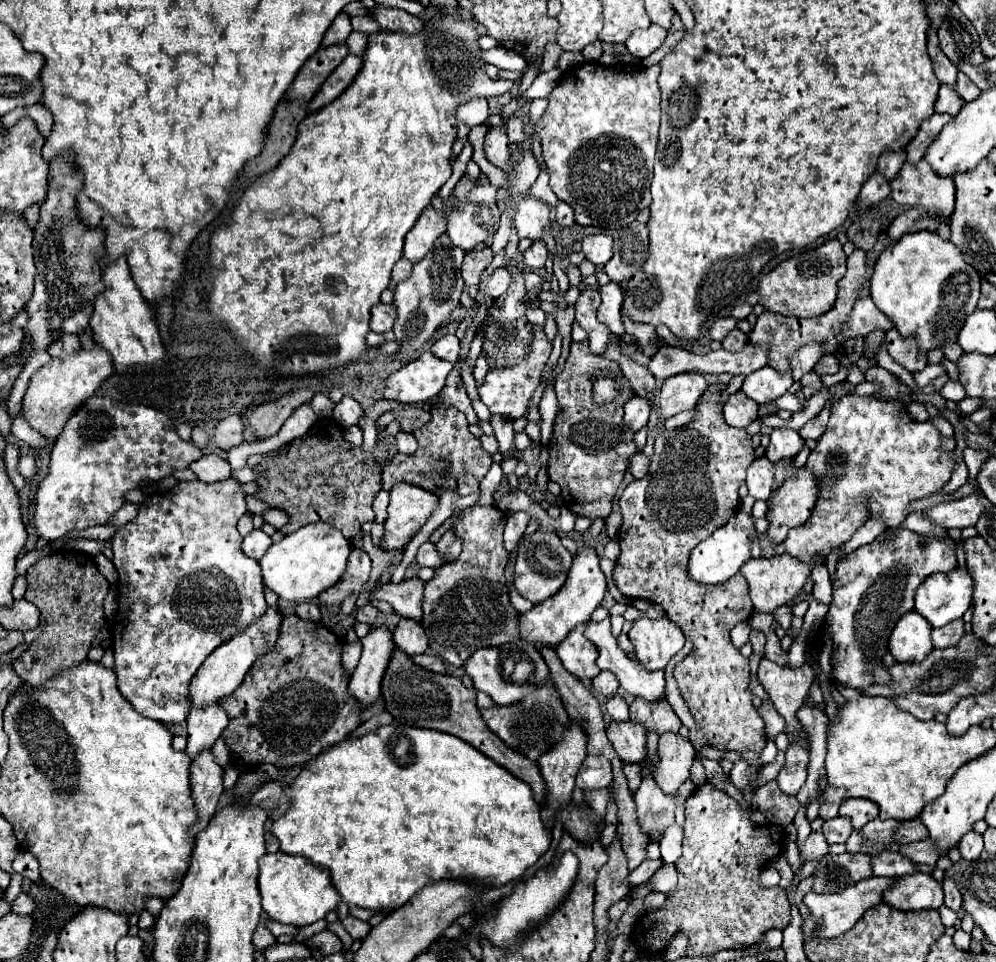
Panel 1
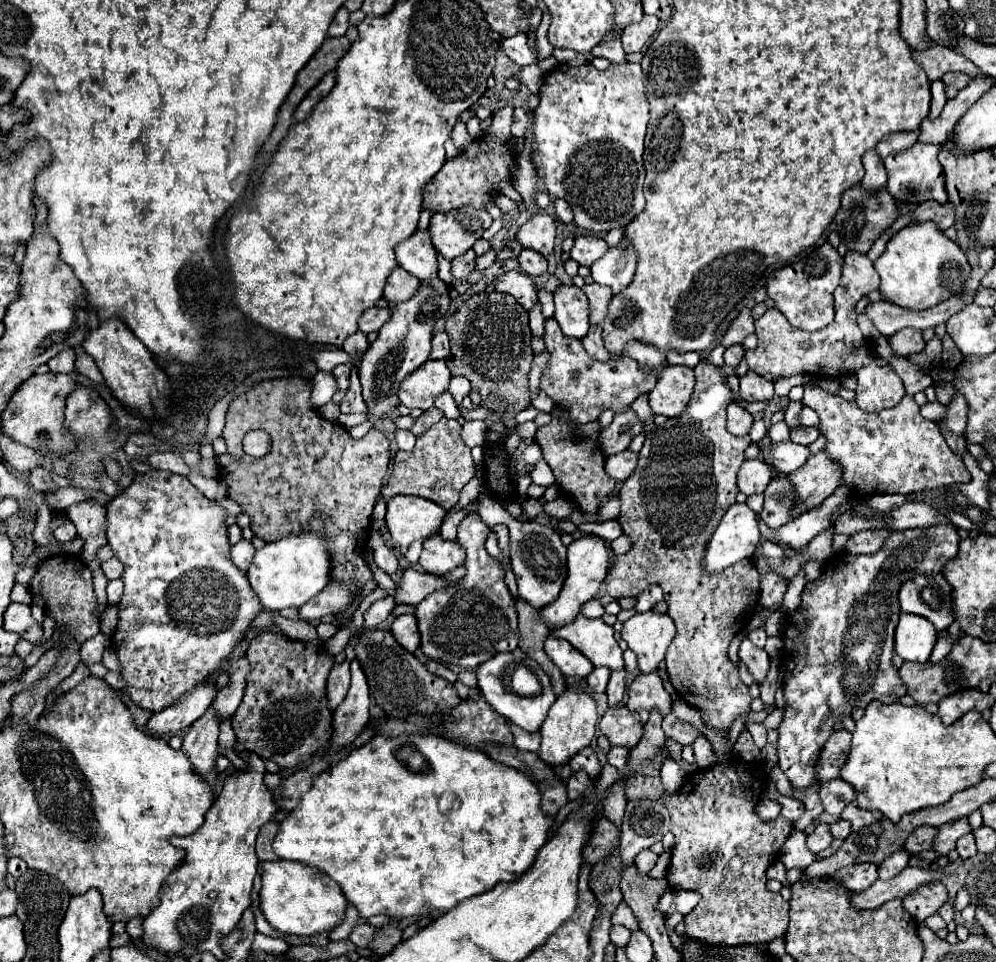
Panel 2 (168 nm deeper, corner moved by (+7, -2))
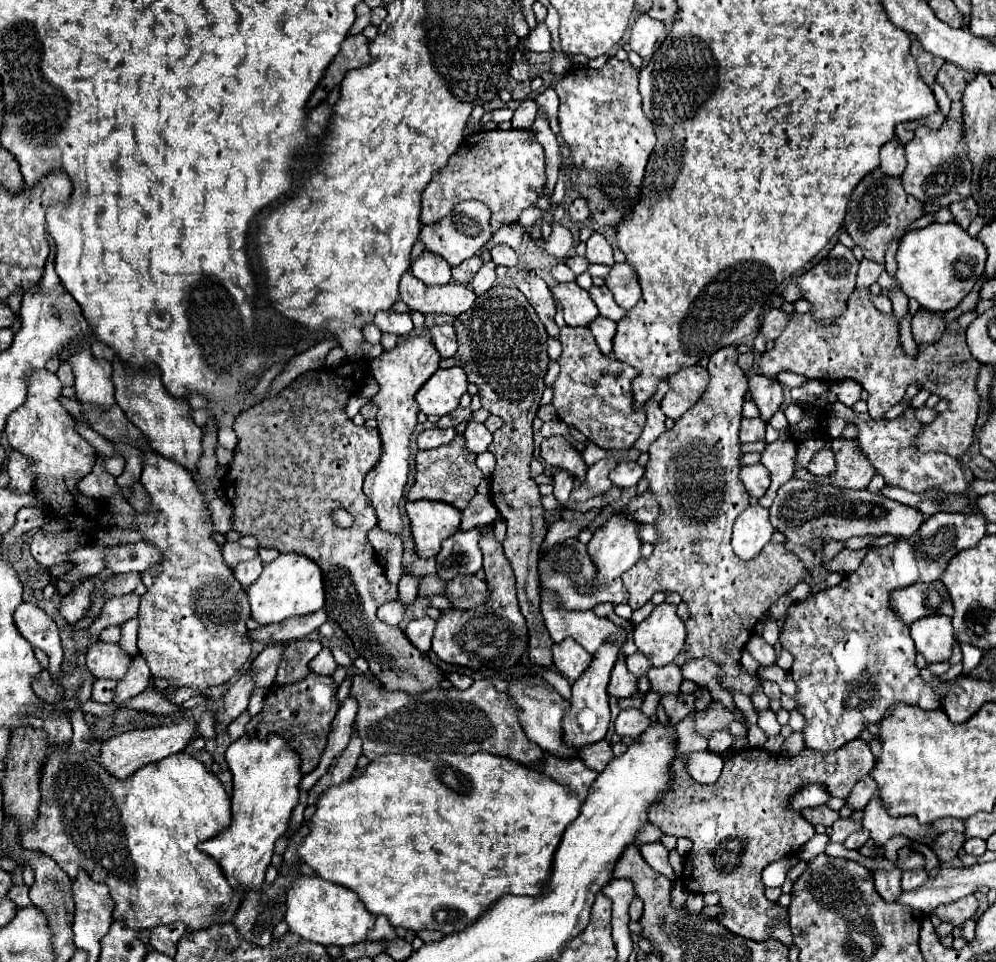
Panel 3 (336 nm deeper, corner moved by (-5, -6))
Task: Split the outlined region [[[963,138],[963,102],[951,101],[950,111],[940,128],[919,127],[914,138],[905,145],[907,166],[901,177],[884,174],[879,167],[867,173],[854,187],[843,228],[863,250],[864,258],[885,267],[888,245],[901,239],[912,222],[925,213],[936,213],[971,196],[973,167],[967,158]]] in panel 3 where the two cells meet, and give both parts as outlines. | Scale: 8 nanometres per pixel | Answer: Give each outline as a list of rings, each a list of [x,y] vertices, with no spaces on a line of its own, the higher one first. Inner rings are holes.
[[[951,101],[951,108],[938,129],[919,127],[914,138],[905,145],[907,166],[901,174],[903,190],[924,206],[925,213],[936,213],[949,208],[954,202],[971,196],[973,167],[964,145],[963,102]]]
[[[879,167],[867,173],[854,187],[848,201],[843,228],[846,228],[856,246],[863,250],[864,258],[885,267],[888,245],[901,239],[908,231],[908,226],[924,215],[922,203],[903,190],[901,177],[884,174]]]

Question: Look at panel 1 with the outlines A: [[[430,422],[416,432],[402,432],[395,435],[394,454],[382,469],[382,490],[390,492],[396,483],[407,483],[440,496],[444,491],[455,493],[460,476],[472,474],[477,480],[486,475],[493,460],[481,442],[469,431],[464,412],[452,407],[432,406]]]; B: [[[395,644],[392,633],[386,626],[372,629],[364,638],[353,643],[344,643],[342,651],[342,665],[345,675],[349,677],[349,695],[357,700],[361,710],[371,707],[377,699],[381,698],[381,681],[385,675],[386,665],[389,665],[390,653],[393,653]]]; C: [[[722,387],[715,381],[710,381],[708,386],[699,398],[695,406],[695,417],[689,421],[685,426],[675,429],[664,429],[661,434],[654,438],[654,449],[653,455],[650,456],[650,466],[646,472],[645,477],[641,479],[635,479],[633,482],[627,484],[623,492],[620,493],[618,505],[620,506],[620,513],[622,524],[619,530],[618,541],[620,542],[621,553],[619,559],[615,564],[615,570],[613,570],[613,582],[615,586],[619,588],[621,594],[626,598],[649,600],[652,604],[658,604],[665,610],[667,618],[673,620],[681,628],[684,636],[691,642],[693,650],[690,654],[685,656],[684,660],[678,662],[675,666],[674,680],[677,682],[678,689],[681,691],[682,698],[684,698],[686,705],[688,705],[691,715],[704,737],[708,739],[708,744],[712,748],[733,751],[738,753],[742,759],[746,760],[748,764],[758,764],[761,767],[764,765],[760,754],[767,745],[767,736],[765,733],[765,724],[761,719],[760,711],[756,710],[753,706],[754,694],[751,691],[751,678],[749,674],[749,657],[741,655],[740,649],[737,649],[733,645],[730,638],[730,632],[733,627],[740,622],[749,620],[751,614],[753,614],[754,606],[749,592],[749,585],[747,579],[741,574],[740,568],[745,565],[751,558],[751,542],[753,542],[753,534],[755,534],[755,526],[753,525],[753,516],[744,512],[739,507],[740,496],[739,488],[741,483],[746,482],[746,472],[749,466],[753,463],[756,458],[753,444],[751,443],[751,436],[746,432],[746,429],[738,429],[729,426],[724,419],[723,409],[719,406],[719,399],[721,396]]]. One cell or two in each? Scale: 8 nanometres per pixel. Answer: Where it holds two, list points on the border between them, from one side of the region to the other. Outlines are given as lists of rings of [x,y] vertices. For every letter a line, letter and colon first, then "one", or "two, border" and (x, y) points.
A: two, border (413, 433), (412, 435), (417, 442), (416, 450), (409, 454), (395, 451)
B: two, border (360, 639), (360, 656), (350, 677)
C: two, border (740, 509), (690, 552), (687, 564), (688, 574), (701, 583), (721, 583), (740, 571)

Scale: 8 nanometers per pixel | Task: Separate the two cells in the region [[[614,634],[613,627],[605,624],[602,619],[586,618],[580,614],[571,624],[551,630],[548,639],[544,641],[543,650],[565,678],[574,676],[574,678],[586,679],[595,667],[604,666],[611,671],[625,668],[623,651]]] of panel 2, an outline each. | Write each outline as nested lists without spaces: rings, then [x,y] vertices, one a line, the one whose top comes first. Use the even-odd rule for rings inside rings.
[[[583,614],[578,615],[571,624],[550,631],[551,636],[570,642],[595,667],[604,666],[611,671],[625,668],[623,651],[614,634],[613,627],[602,619],[586,618]]]
[[[549,635],[544,641],[543,650],[565,678],[574,676],[574,678],[586,679],[595,668],[582,652],[562,638]]]

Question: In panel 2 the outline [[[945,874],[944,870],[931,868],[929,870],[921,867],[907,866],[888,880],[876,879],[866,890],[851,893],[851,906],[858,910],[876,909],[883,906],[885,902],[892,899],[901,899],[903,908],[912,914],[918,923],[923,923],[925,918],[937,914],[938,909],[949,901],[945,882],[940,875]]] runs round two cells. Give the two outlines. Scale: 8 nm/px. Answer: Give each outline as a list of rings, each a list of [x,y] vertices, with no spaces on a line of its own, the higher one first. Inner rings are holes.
[[[907,866],[888,880],[876,879],[866,890],[851,893],[851,906],[858,910],[876,909],[892,899],[903,899],[909,892],[928,882],[942,881],[944,870]]]
[[[944,881],[928,882],[901,899],[903,908],[912,914],[918,923],[937,914],[938,909],[949,901]]]

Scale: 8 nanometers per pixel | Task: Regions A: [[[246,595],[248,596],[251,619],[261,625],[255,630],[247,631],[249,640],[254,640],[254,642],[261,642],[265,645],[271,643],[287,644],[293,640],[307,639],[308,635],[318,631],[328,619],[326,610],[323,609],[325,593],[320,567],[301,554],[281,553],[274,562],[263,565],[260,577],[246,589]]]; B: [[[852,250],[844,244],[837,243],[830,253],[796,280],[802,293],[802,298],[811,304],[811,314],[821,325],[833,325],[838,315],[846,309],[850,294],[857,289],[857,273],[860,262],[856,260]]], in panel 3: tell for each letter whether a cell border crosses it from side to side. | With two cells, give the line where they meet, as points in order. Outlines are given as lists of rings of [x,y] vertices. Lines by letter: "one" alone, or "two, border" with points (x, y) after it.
A: two, border (322, 609), (317, 609), (304, 616), (293, 616), (261, 626)
B: one

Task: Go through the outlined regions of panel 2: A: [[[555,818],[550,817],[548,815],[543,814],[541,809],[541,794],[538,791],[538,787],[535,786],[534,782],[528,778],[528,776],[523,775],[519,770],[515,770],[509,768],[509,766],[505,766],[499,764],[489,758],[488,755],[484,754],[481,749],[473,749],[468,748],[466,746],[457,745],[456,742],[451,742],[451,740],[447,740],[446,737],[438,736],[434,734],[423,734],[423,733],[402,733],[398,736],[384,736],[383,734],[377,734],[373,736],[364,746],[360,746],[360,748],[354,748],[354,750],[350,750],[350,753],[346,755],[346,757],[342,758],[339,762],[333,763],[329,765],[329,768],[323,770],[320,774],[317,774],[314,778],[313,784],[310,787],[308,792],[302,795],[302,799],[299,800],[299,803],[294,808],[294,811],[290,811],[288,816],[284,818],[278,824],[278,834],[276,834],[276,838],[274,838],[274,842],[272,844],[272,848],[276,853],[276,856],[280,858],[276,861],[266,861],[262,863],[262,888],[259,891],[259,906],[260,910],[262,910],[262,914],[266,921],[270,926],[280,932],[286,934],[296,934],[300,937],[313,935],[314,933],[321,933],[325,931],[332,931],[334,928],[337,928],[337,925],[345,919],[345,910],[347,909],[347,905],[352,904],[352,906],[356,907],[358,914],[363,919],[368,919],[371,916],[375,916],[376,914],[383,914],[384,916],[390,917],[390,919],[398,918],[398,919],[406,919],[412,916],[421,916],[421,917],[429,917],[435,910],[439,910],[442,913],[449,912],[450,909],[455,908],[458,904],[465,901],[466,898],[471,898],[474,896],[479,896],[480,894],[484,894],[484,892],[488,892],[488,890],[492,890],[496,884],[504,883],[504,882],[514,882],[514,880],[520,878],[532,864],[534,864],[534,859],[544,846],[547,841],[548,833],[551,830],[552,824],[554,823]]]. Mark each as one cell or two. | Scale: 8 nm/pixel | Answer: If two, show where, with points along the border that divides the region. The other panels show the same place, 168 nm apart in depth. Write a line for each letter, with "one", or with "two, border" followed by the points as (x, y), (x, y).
A: two, border (280, 859), (300, 861), (325, 871), (339, 885), (343, 896), (349, 903)

